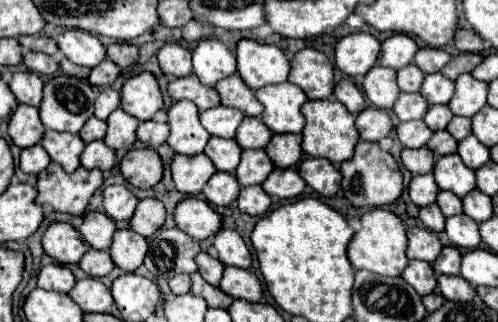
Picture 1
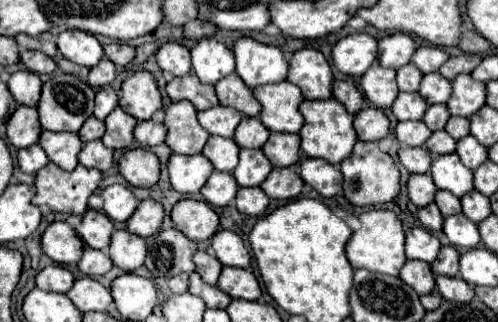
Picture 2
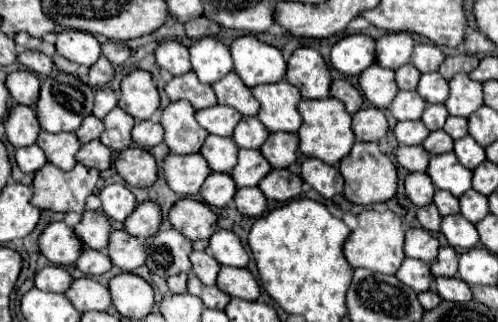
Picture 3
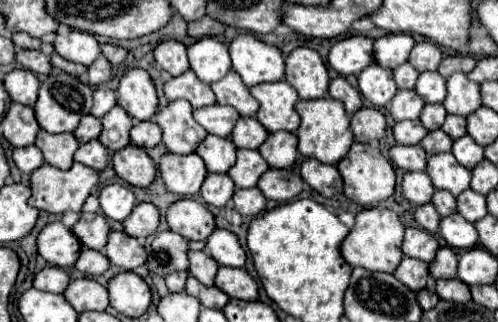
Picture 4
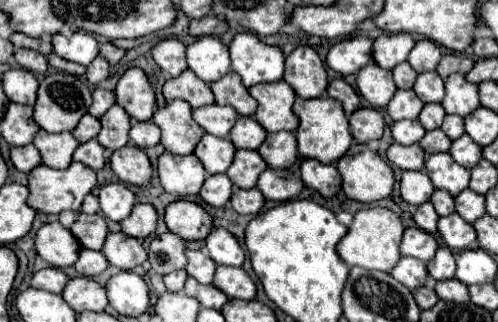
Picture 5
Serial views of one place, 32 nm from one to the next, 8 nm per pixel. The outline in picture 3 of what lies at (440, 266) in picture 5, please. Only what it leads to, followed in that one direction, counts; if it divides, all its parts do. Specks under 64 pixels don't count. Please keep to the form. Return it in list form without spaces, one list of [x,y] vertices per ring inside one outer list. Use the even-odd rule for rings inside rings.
[[[452,246],[440,248],[436,260],[430,264],[430,270],[432,270],[434,278],[440,278],[440,276],[452,278],[452,276],[456,276],[456,272],[458,272],[458,252]]]

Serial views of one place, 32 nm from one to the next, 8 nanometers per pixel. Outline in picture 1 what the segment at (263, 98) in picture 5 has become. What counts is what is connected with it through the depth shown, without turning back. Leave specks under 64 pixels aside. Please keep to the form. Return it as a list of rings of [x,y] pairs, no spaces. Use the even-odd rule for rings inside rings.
[[[290,82],[262,86],[254,90],[256,98],[262,102],[262,122],[272,132],[302,132],[304,128],[304,116],[300,112],[300,106],[306,102],[304,92]]]

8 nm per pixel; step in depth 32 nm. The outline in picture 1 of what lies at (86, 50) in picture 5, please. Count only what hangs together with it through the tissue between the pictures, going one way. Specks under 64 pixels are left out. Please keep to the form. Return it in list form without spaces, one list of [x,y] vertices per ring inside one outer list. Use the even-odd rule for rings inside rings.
[[[64,30],[58,36],[58,48],[68,60],[86,68],[94,68],[106,58],[102,42],[84,30]]]

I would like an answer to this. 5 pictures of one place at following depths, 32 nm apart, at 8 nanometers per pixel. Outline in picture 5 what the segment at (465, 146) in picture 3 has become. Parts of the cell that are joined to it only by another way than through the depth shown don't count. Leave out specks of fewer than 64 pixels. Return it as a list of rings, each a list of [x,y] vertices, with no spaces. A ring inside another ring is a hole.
[[[462,134],[460,138],[452,140],[452,146],[450,146],[450,156],[464,168],[472,168],[480,162],[482,158],[482,148],[468,136],[468,134]]]

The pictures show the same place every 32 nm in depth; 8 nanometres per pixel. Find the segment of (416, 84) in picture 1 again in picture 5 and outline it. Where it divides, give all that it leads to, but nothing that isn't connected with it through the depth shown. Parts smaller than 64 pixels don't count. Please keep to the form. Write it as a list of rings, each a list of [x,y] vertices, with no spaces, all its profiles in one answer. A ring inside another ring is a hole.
[[[408,62],[398,64],[398,66],[392,70],[392,74],[394,74],[394,82],[396,82],[398,88],[412,88],[412,84],[414,84],[414,80],[416,80],[416,76],[418,76]]]

